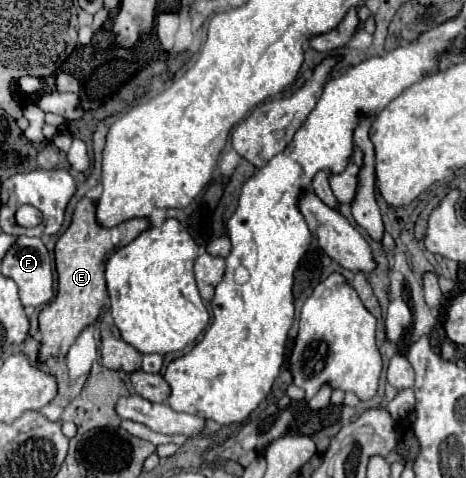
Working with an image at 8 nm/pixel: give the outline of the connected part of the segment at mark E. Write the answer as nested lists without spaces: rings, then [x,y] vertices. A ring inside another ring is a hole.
[[[81,198],[71,226],[61,234],[55,246],[55,268],[59,278],[59,292],[53,302],[49,302],[41,314],[39,314],[39,330],[41,330],[41,360],[47,360],[49,356],[67,354],[69,346],[75,342],[79,332],[93,324],[101,312],[103,300],[107,296],[105,286],[105,264],[107,258],[117,250],[133,242],[143,230],[151,226],[149,218],[131,218],[125,220],[113,228],[105,228],[97,222],[97,216],[93,212],[95,202],[89,198]]]

